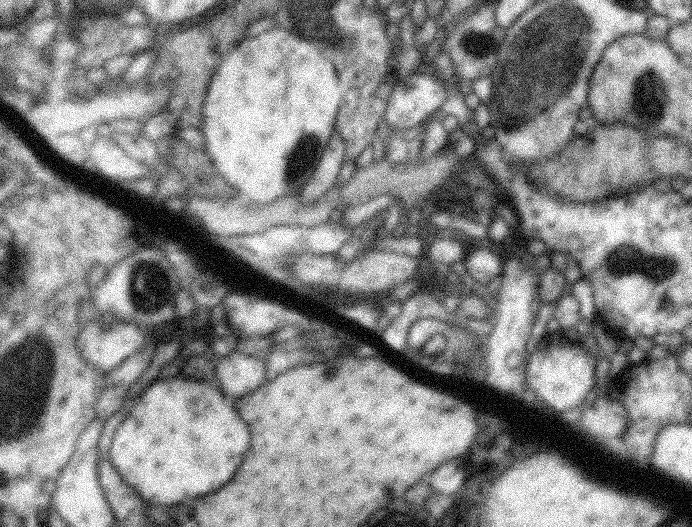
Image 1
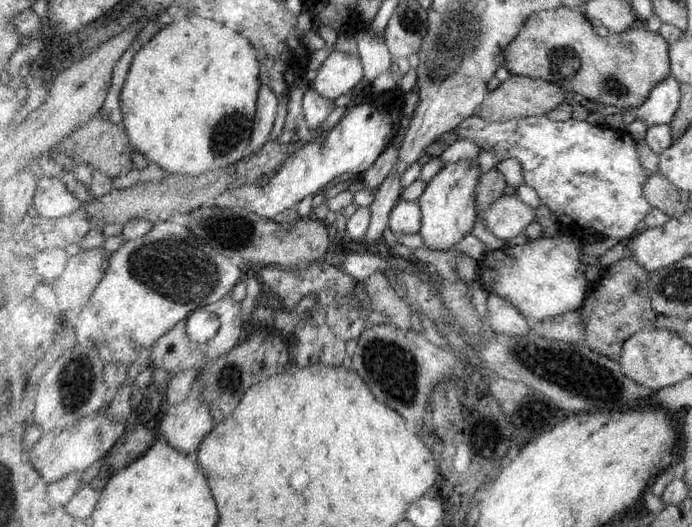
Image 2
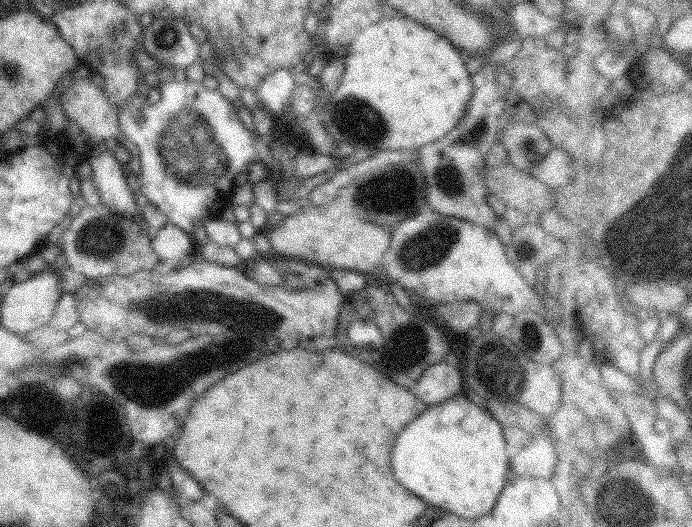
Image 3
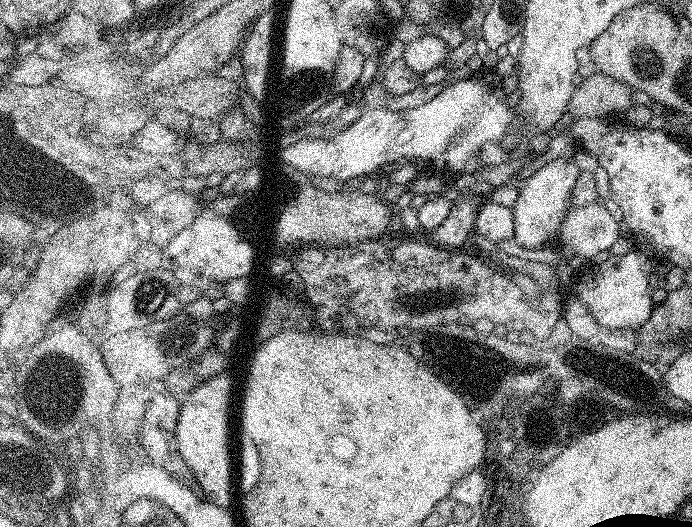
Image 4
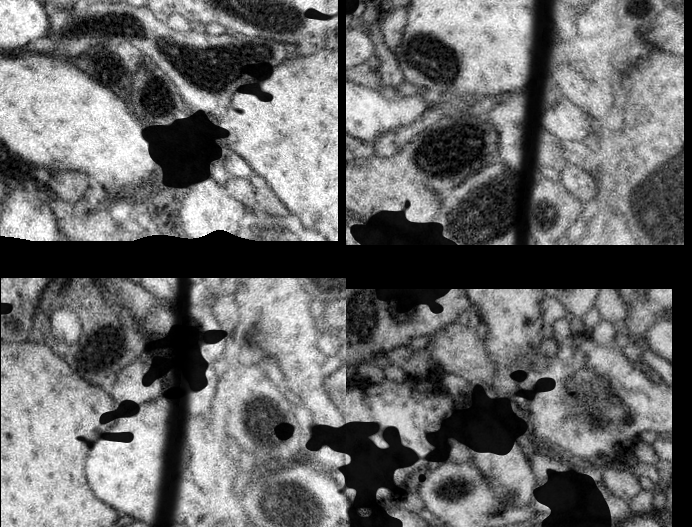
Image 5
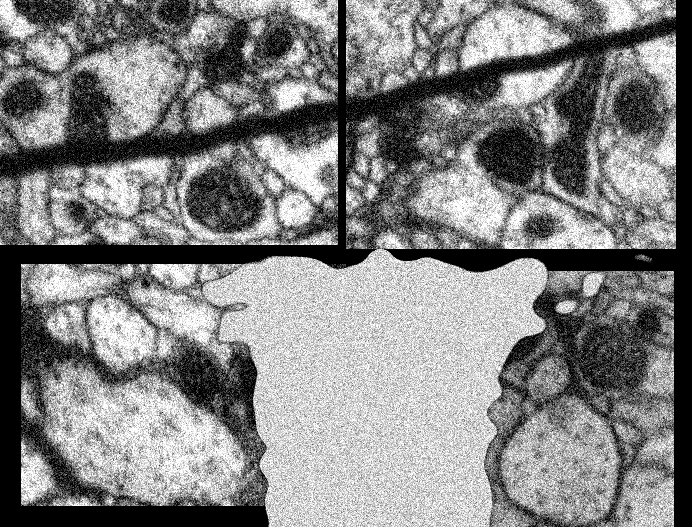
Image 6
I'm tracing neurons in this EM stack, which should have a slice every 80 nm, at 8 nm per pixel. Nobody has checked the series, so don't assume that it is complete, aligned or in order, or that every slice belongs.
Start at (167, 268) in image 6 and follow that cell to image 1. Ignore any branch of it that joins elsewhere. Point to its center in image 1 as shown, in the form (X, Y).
(561, 373)

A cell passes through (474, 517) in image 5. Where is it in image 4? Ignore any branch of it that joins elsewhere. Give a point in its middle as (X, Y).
(587, 232)

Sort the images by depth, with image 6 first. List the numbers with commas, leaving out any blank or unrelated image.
6, 3, 5, 4, 2, 1

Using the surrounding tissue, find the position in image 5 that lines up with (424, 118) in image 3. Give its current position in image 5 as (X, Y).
(508, 62)

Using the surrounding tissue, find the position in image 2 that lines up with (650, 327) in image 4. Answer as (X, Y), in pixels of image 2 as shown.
(588, 312)

